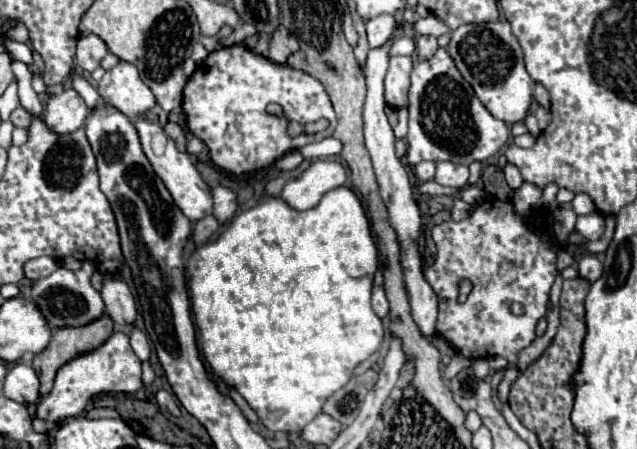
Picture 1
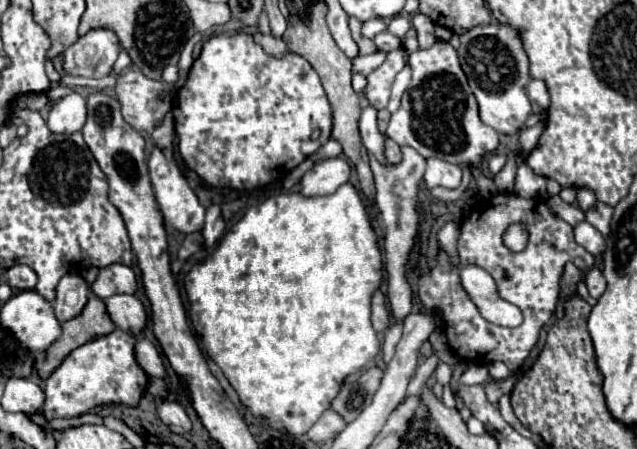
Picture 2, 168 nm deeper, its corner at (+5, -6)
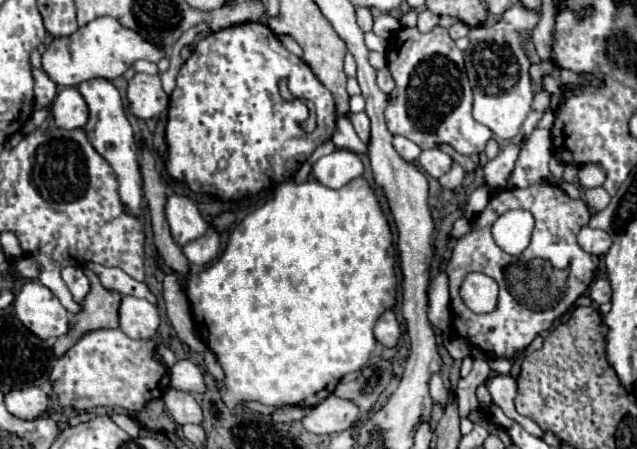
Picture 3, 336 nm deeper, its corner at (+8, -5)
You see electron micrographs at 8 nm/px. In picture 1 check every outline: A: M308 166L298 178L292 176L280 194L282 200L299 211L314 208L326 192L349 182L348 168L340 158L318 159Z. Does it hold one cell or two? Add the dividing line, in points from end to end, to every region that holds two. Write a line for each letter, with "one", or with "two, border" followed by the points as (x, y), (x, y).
A: one

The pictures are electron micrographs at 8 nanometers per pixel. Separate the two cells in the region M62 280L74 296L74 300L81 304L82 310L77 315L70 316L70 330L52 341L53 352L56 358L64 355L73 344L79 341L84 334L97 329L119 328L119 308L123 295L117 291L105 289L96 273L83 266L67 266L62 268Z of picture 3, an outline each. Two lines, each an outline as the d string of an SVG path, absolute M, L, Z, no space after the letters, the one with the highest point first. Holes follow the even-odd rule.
M67 266L62 268L62 280L70 290L70 294L74 296L77 303L82 303L90 292L90 281L85 275L86 269L83 266Z
M86 269L90 292L81 303L82 310L70 316L70 330L52 341L56 358L64 355L84 334L97 329L119 328L119 308L123 295L105 289L96 273Z

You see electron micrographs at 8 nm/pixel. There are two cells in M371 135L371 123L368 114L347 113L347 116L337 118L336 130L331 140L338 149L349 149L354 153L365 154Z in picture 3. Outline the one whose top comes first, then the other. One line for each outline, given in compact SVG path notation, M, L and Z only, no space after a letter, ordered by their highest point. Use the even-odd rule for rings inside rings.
M365 112L360 113L347 113L347 118L354 127L359 139L361 139L365 144L369 144L369 139L371 135L371 123L368 114Z
M347 116L337 118L336 130L331 140L338 149L349 149L361 155L368 152L368 145L359 139Z

